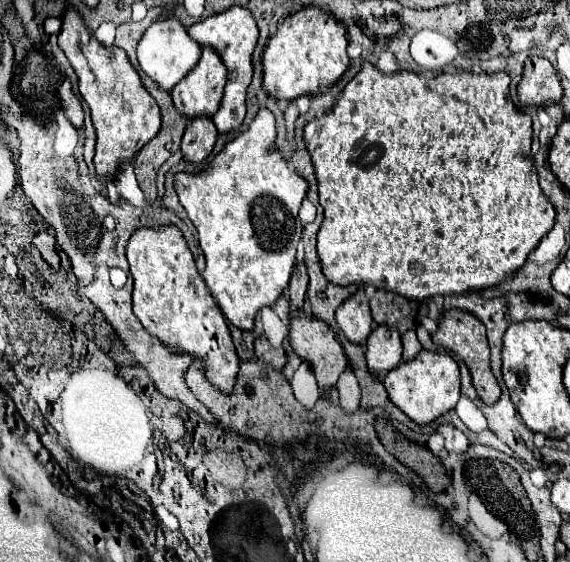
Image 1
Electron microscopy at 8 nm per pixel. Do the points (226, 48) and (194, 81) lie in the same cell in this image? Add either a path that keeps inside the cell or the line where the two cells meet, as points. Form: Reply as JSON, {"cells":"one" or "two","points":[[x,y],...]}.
{"cells":"two","points":[[202,47],[213,48],[219,54],[222,63],[225,64],[227,69],[227,81],[221,105],[217,113],[213,114],[212,117]]}

